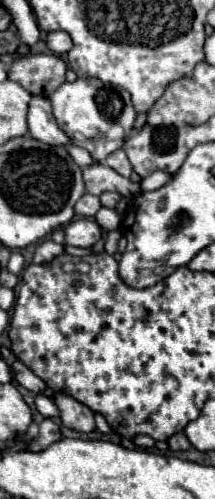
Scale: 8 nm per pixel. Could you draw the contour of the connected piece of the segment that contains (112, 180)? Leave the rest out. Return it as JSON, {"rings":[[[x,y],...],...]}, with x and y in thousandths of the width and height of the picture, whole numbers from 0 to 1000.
{"rings":[[[428,329],[391,337],[391,369],[400,385],[465,393],[474,385],[549,385],[577,397],[623,397],[651,385],[651,369],[614,365],[605,357],[558,353],[540,341],[521,341],[493,329]]]}

